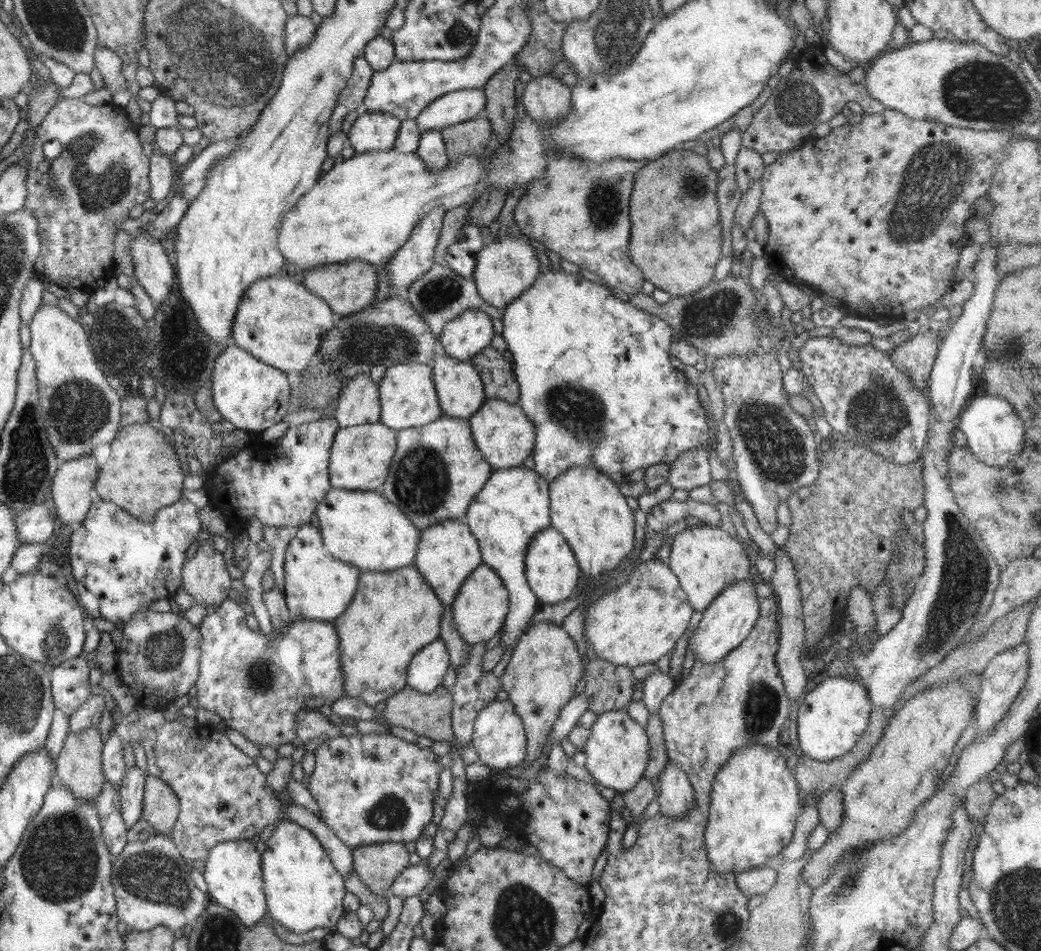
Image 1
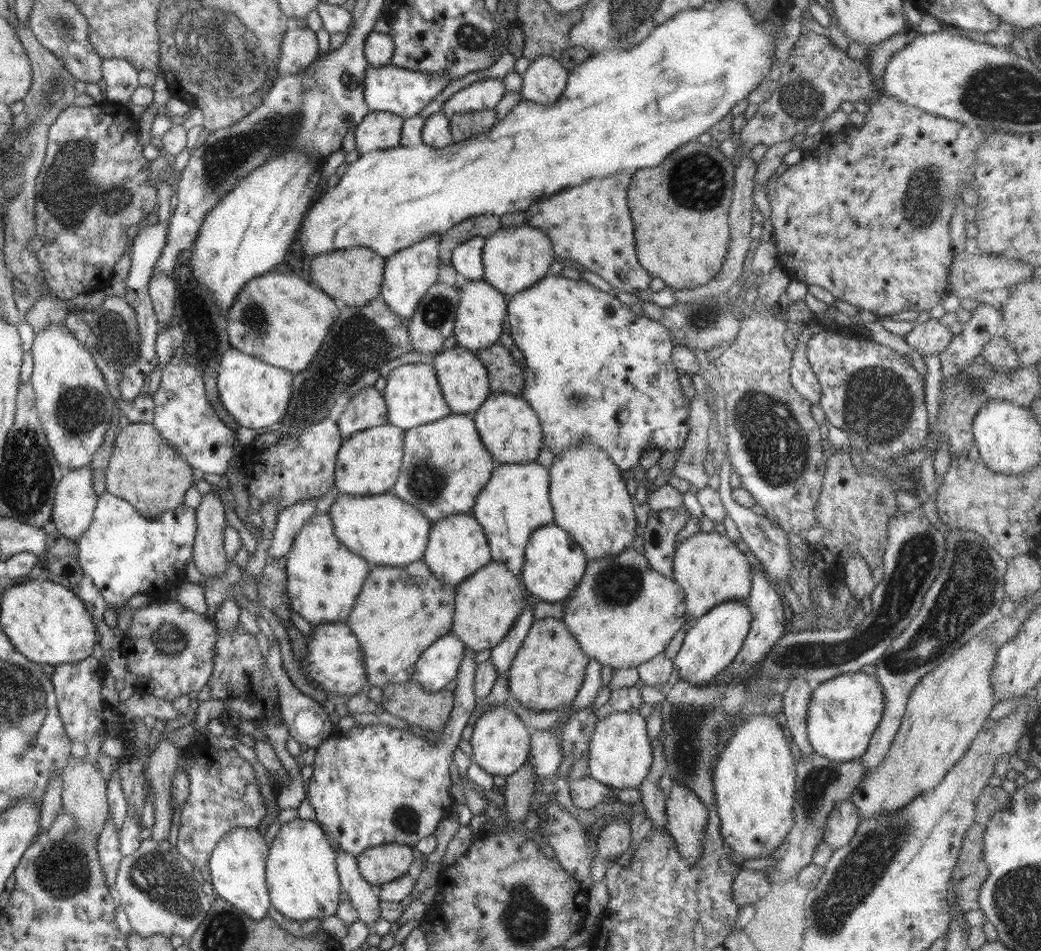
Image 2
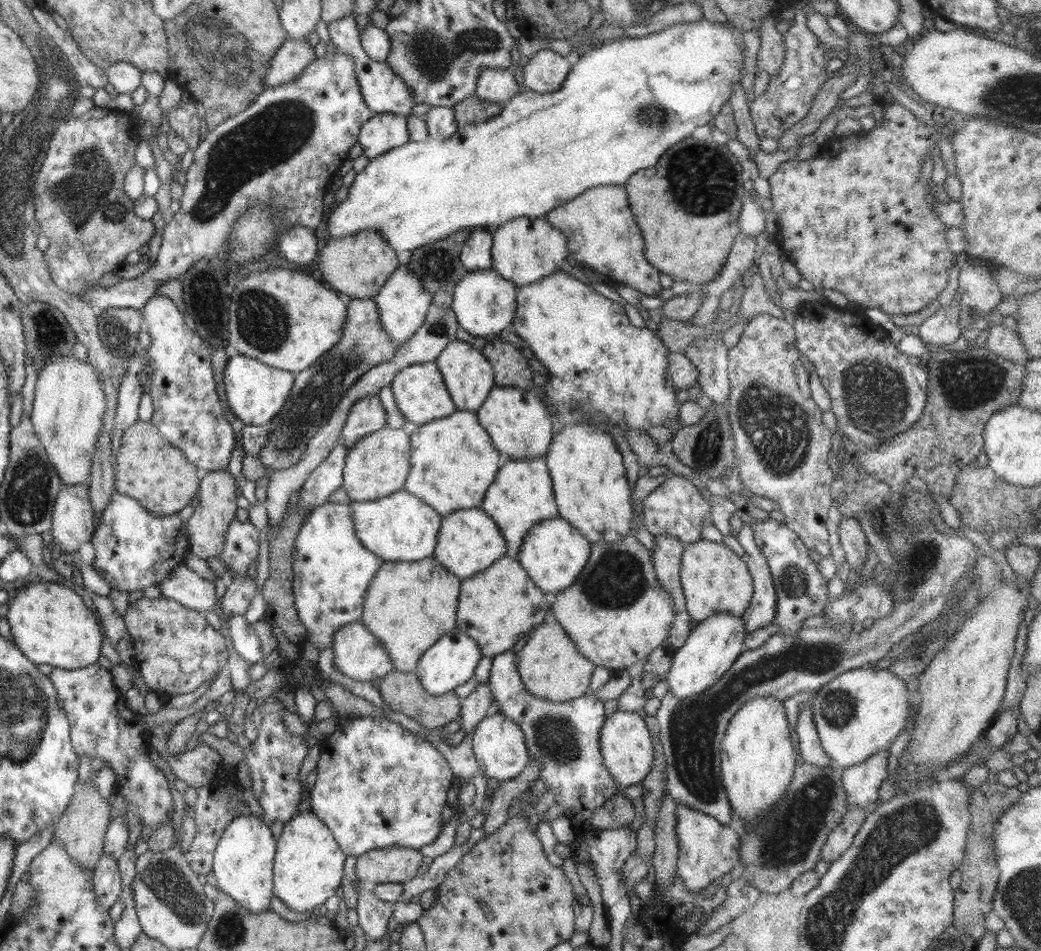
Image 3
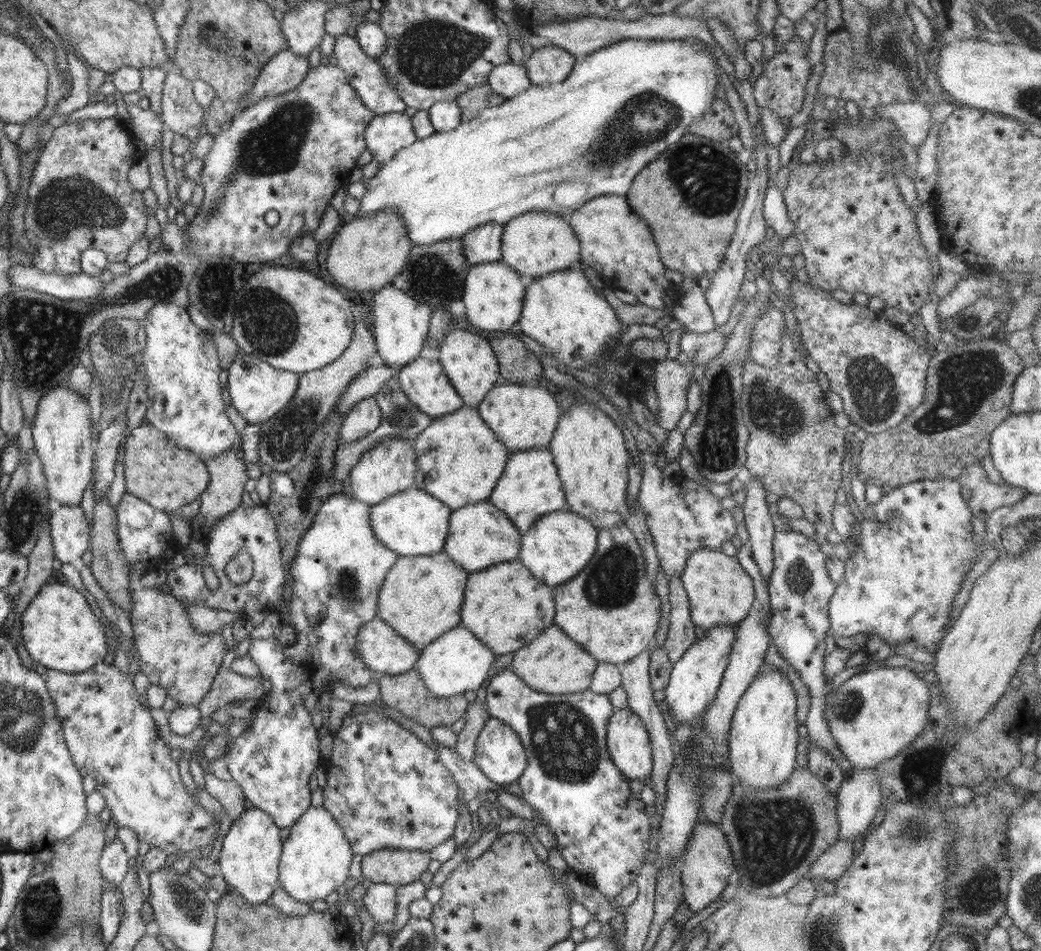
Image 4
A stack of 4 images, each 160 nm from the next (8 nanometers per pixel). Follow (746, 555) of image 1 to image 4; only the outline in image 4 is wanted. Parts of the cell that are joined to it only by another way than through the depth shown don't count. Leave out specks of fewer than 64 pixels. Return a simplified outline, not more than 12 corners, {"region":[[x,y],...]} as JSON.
{"region":[[700,549],[681,582],[692,622],[736,626],[754,602],[735,557]]}

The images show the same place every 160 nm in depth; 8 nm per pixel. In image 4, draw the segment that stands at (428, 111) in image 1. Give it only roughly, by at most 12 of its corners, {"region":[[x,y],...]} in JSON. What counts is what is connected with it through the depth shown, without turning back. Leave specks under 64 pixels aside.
{"region":[[499,64],[487,76],[492,92],[509,100],[531,88],[526,67]]}

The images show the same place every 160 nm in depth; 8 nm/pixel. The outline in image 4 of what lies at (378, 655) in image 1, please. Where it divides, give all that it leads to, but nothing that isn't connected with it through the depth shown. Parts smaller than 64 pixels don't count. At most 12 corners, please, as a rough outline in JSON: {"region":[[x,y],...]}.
{"region":[[398,556],[377,616],[421,652],[460,624],[468,575]]}

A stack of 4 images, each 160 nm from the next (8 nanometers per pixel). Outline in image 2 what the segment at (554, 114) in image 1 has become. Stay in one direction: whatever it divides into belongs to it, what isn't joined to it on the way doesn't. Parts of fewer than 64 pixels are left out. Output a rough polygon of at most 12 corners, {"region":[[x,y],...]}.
{"region":[[536,58],[521,75],[522,100],[558,101],[569,71],[560,59]]}

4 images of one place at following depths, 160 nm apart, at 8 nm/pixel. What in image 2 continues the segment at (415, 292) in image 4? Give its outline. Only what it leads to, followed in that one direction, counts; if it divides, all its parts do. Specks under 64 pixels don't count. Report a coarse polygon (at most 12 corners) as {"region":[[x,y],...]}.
{"region":[[478,215],[455,224],[439,237],[439,266],[474,237],[487,239],[500,218]]}

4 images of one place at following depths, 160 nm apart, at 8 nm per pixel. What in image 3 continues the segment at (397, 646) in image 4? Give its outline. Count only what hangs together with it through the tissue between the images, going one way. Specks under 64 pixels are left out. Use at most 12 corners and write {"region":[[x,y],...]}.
{"region":[[360,620],[334,631],[334,666],[352,680],[393,670]]}

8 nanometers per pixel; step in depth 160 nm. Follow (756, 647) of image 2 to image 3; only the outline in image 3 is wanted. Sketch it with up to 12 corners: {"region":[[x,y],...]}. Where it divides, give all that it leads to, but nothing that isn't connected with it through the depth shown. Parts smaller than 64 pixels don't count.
{"region":[[753,528],[737,540],[753,580],[750,606],[741,616],[750,633],[774,622],[777,594]]}

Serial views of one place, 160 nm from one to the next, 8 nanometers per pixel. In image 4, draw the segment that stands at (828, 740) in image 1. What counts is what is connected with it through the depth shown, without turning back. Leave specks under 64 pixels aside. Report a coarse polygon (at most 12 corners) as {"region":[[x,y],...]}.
{"region":[[899,662],[825,695],[830,734],[874,770],[920,736],[929,684]]}

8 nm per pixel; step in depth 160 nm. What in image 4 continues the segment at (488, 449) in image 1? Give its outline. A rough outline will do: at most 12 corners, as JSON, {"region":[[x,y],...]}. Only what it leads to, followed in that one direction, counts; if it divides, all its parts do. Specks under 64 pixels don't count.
{"region":[[501,381],[477,408],[510,452],[548,449],[561,409],[543,383]]}

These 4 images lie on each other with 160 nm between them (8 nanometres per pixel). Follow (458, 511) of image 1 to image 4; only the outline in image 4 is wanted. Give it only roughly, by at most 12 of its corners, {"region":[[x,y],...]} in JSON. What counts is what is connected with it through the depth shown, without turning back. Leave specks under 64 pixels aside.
{"region":[[464,406],[412,442],[414,486],[486,501],[510,451]]}

